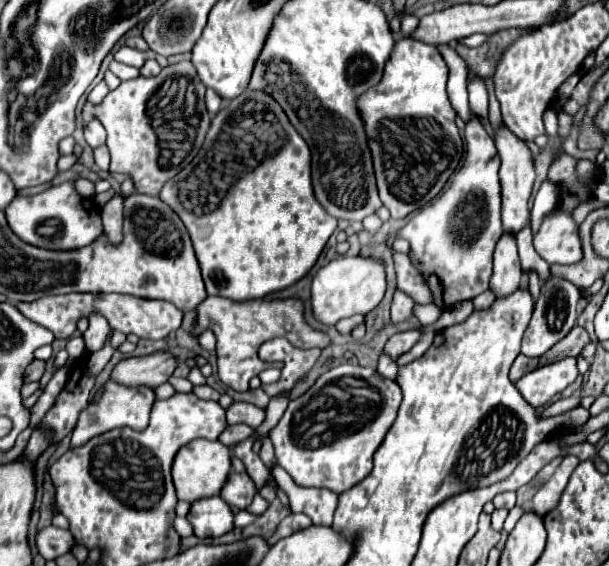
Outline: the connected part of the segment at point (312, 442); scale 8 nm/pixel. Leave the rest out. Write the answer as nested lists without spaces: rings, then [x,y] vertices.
[[[338,365],[318,377],[312,389],[302,397],[290,401],[280,423],[268,433],[276,449],[276,461],[286,469],[286,473],[300,487],[330,489],[334,493],[344,493],[362,481],[372,469],[372,455],[382,445],[388,429],[394,425],[398,407],[402,401],[402,391],[396,381],[382,377],[376,369],[360,365]]]

